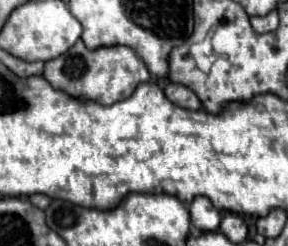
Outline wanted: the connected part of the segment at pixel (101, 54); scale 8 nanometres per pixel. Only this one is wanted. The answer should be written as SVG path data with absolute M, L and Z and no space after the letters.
M77 41L65 55L51 59L45 63L43 77L51 83L53 89L59 89L81 101L101 101L101 105L111 105L115 101L123 101L133 95L137 85L147 83L151 73L137 57L137 53L129 47L101 47L89 51L83 41Z

